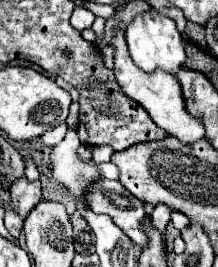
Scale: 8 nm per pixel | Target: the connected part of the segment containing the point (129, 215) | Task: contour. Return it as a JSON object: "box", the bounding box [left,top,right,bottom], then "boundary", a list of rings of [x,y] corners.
{"box":[87,179,147,245],"boundary":[[[99,179],[99,183],[87,191],[87,205],[99,215],[109,215],[135,245],[147,245],[147,237],[141,229],[141,219],[145,217],[143,203],[127,193],[119,181]]]}

